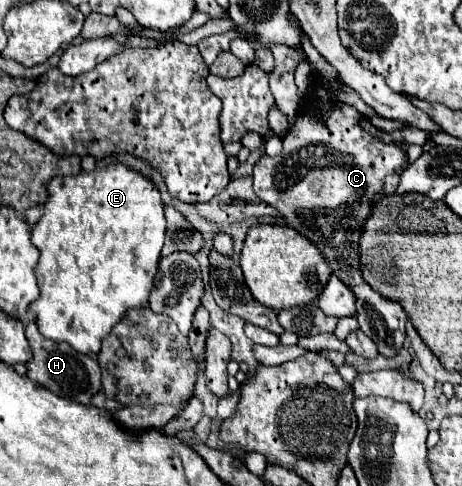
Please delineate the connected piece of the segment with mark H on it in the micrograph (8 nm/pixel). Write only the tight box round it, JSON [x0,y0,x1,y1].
[25,320,101,406]

